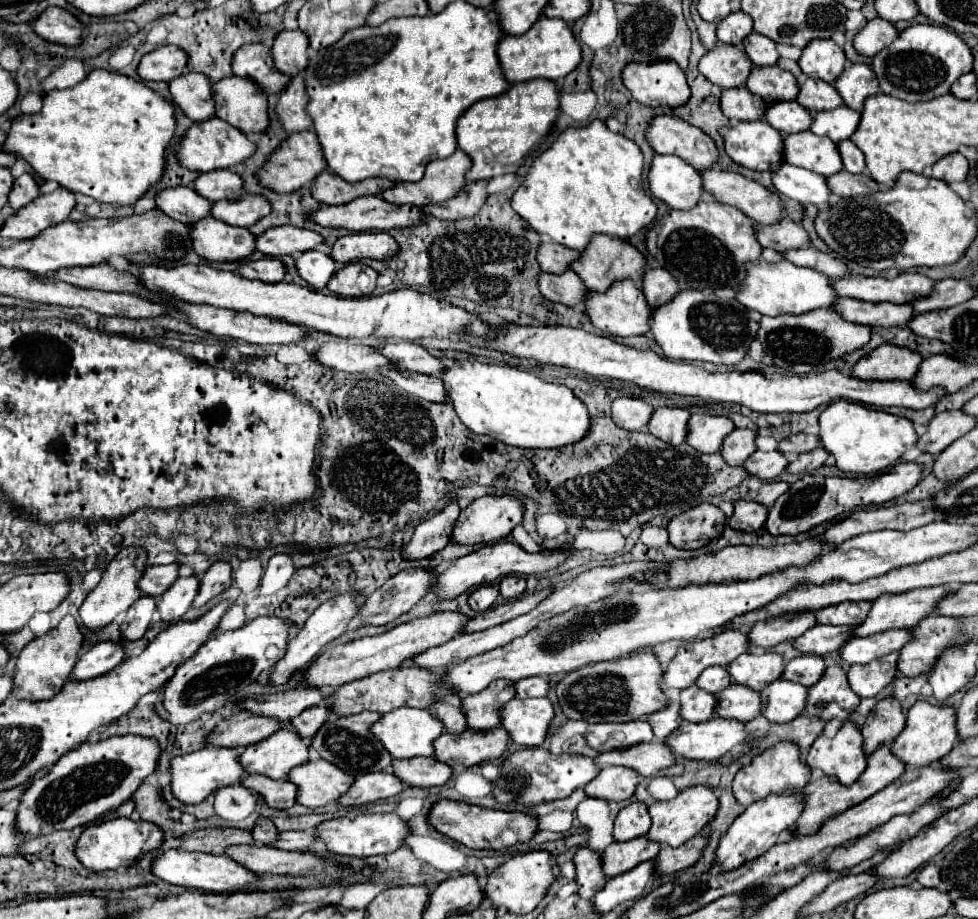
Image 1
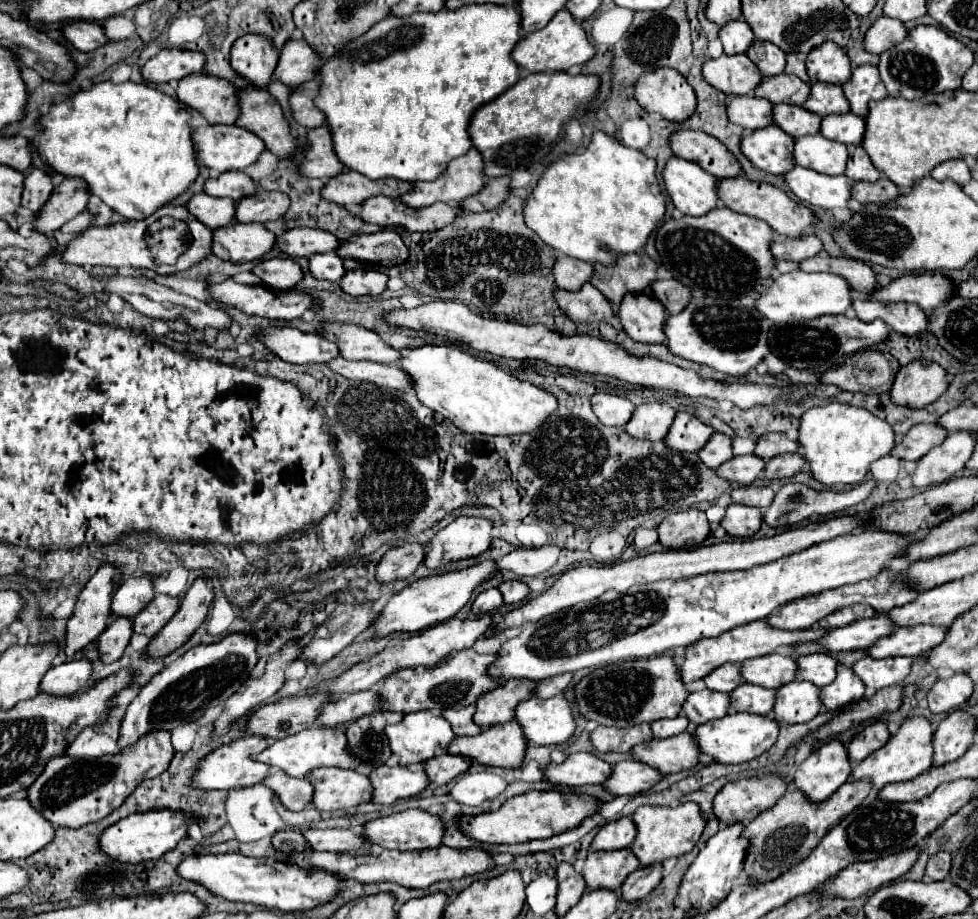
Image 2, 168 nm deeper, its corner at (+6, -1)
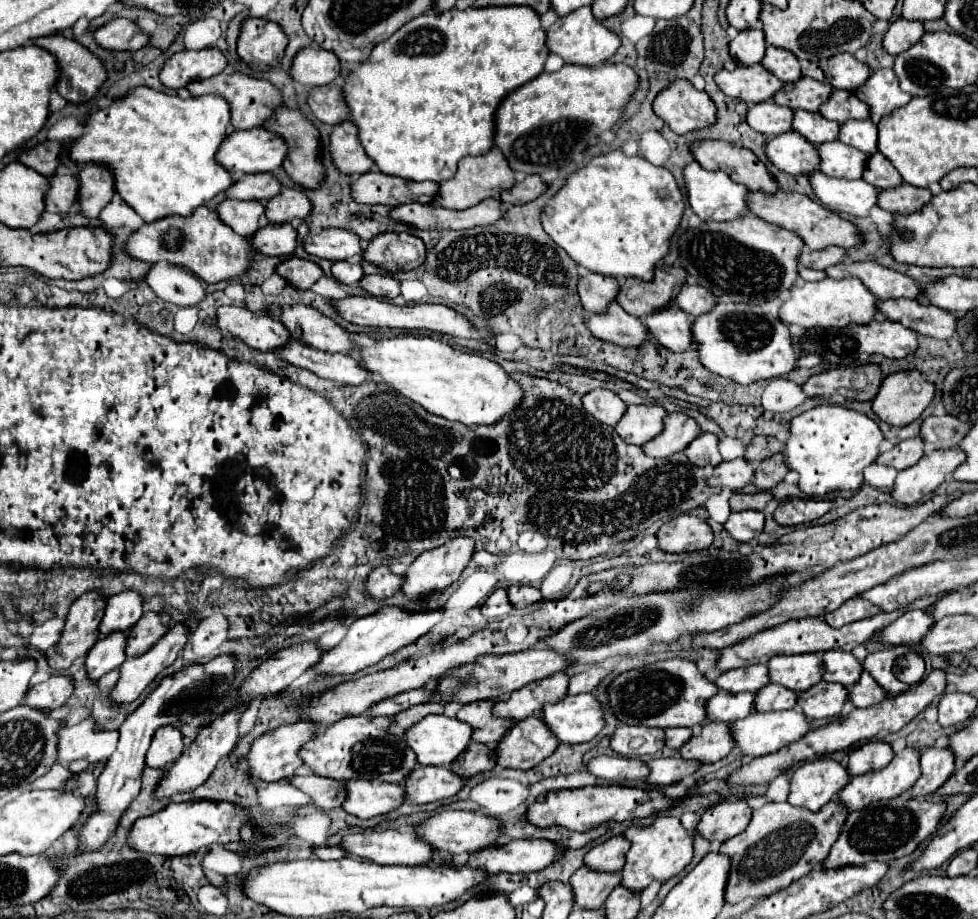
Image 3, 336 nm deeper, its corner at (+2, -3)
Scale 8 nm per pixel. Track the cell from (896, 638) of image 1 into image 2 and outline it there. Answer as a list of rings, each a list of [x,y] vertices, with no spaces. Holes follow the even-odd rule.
[[[939,625],[899,627],[897,633],[879,639],[867,651],[871,657],[895,657],[895,655],[919,657],[923,653],[929,653],[935,645],[943,643],[945,635],[947,635],[947,627],[939,627]]]

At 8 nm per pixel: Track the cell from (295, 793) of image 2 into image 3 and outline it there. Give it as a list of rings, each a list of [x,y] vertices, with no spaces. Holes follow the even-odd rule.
[[[305,775],[305,777],[289,777],[291,785],[301,789],[305,795],[311,797],[311,803],[317,809],[329,811],[343,803],[343,783],[335,779],[323,779],[319,775]]]

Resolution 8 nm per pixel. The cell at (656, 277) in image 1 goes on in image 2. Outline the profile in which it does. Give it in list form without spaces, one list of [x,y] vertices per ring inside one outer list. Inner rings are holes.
[[[677,279],[655,281],[653,283],[653,293],[665,305],[665,309],[671,315],[681,313],[691,303],[691,289],[685,287],[683,283],[679,283]]]

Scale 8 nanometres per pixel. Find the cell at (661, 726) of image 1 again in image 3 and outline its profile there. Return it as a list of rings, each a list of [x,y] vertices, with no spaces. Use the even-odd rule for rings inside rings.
[[[671,727],[671,729],[665,729],[665,745],[669,749],[679,749],[689,737],[691,737],[691,729],[689,727]]]

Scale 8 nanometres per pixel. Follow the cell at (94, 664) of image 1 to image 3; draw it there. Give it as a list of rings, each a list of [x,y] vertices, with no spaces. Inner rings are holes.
[[[51,675],[47,681],[33,685],[25,699],[27,705],[39,707],[43,711],[53,711],[73,695],[73,677]]]

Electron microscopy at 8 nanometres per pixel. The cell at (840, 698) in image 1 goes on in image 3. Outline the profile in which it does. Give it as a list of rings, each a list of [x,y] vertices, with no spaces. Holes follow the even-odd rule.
[[[863,671],[859,681],[849,689],[849,703],[853,703],[855,707],[871,707],[871,705],[883,701],[885,695],[887,693],[875,683],[875,679],[871,679],[871,675],[867,675],[867,671]]]

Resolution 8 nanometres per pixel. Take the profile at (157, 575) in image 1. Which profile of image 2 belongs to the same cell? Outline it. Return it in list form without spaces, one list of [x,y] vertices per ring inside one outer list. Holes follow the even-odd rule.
[[[129,577],[123,581],[121,589],[115,591],[111,601],[111,615],[115,617],[135,617],[153,599],[151,577]]]

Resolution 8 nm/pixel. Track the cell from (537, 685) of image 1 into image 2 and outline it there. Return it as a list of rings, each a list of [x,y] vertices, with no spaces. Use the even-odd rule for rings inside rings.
[[[563,673],[563,675],[557,675],[557,677],[551,677],[547,681],[539,681],[537,689],[535,689],[535,695],[537,697],[555,697],[559,693],[563,693],[573,681],[573,673]]]

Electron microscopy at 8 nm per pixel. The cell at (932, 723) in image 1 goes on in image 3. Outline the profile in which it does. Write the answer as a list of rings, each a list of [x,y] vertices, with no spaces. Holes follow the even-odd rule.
[[[903,749],[899,755],[893,757],[893,761],[877,771],[869,771],[865,775],[857,775],[851,777],[851,781],[847,783],[847,787],[843,787],[843,791],[839,793],[839,801],[845,803],[849,807],[849,811],[857,811],[861,807],[867,807],[871,801],[875,799],[893,799],[901,793],[905,793],[907,789],[911,789],[915,785],[915,781],[921,775],[921,767],[919,767],[919,749]]]

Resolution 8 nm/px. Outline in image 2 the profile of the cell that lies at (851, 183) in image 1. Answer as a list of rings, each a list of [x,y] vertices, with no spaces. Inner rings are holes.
[[[879,179],[875,183],[863,183],[863,181],[853,183],[851,195],[859,203],[887,203],[887,201],[897,199],[901,195],[901,191],[895,183],[891,183],[887,179]]]

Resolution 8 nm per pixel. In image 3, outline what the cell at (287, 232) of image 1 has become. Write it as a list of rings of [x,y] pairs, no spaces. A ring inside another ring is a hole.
[[[327,229],[321,233],[309,233],[303,241],[303,249],[313,257],[339,261],[339,259],[349,259],[353,255],[359,255],[363,251],[363,243],[351,231]]]

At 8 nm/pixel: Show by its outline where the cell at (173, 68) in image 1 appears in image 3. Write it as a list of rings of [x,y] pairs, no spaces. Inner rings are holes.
[[[215,47],[201,51],[179,51],[165,61],[159,79],[167,89],[181,89],[195,79],[213,77],[225,67],[227,59]]]

